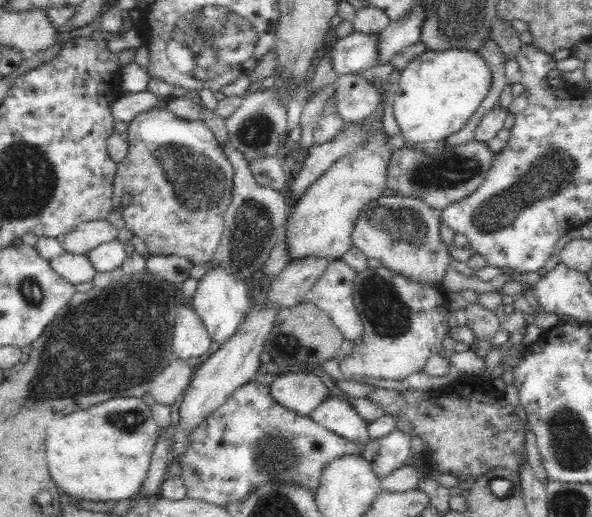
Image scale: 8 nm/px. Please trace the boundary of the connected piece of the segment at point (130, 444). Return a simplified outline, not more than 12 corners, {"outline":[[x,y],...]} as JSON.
{"outline":[[114,397],[46,429],[48,469],[73,499],[128,500],[158,425]]}

